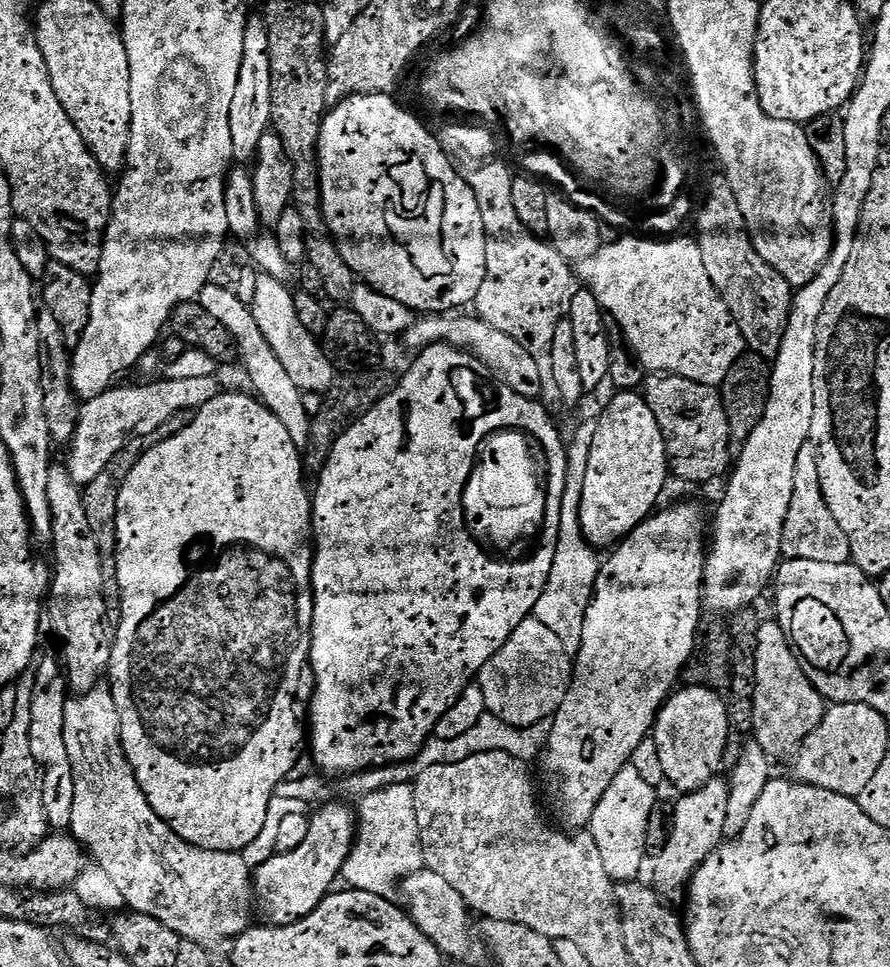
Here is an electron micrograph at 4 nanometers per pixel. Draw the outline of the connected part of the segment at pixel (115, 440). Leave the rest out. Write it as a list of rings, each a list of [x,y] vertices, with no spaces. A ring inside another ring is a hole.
[[[216,376],[210,378],[157,378],[153,384],[132,384],[129,388],[113,386],[102,394],[80,404],[80,417],[70,443],[67,445],[66,467],[70,478],[81,486],[94,482],[106,462],[114,458],[123,448],[137,438],[149,438],[167,420],[175,418],[179,412],[195,413],[206,402],[220,395],[222,385]]]

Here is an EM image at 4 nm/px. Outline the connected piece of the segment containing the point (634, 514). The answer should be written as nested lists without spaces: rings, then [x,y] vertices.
[[[620,390],[615,395],[609,402],[608,409],[596,420],[594,446],[590,446],[590,463],[586,465],[586,482],[582,485],[582,534],[597,550],[611,549],[632,533],[643,520],[653,515],[661,503],[660,495],[663,494],[668,480],[670,481],[666,442],[662,438],[662,430],[658,430],[654,413],[650,406],[646,406],[643,395],[636,390]]]

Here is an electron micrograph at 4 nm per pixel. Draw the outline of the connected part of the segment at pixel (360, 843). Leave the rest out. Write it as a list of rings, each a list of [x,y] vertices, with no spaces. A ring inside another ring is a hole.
[[[395,784],[359,801],[358,827],[352,852],[344,863],[342,880],[349,889],[388,896],[404,877],[424,867],[420,831],[414,818],[412,784]]]

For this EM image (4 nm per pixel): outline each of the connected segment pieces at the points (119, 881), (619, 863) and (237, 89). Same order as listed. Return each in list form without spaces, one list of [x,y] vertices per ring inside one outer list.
[[[101,682],[88,692],[73,695],[65,699],[64,710],[66,754],[70,758],[70,770],[74,774],[74,814],[70,814],[70,832],[86,849],[87,855],[96,859],[93,860],[95,867],[110,874],[125,905],[133,912],[141,912],[154,918],[183,940],[195,944],[213,946],[212,944],[220,944],[223,940],[231,942],[243,934],[253,923],[253,869],[246,866],[243,855],[239,852],[219,852],[187,844],[182,837],[174,834],[171,824],[154,814],[124,753],[111,687]]]
[[[631,766],[623,768],[610,782],[610,790],[602,794],[598,806],[592,815],[590,831],[598,846],[598,854],[602,854],[602,866],[606,866],[606,874],[613,882],[632,882],[640,872],[640,863],[646,859],[644,839],[646,826],[653,808],[657,807],[657,789],[650,787],[638,775],[638,770]]]
[[[249,15],[242,38],[242,64],[238,74],[238,86],[234,86],[234,98],[230,101],[230,142],[232,158],[236,162],[252,162],[262,138],[270,131],[272,123],[272,75],[270,74],[270,38],[263,15]]]

